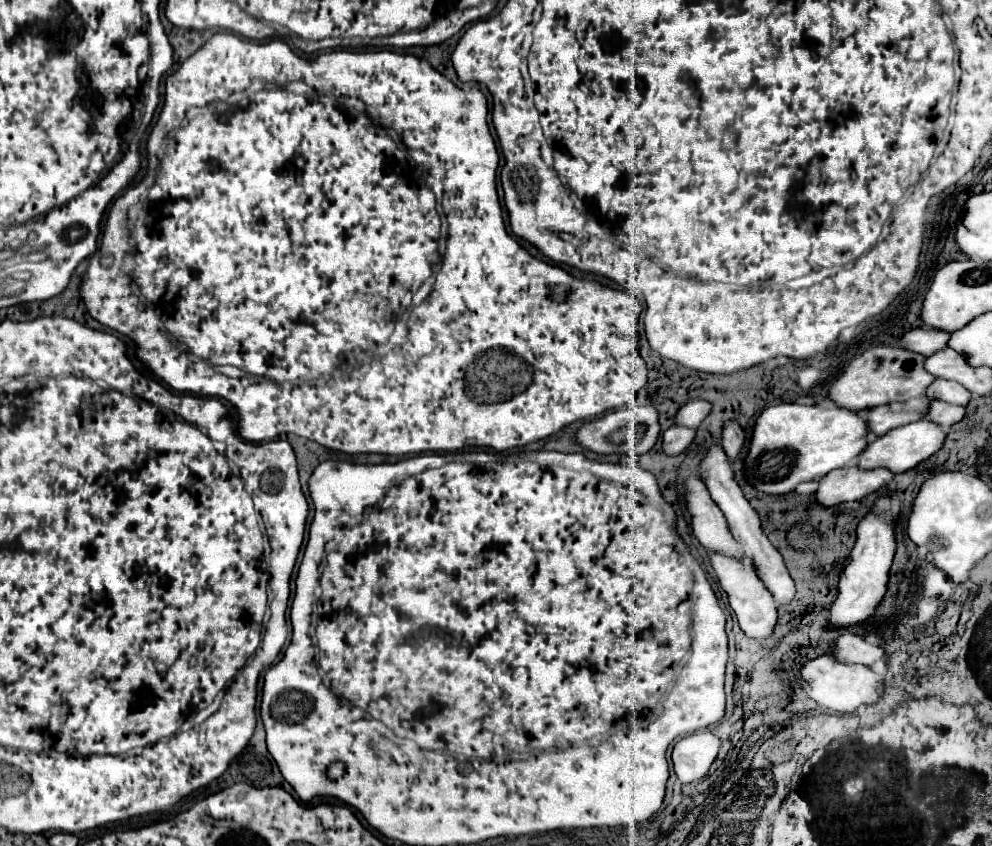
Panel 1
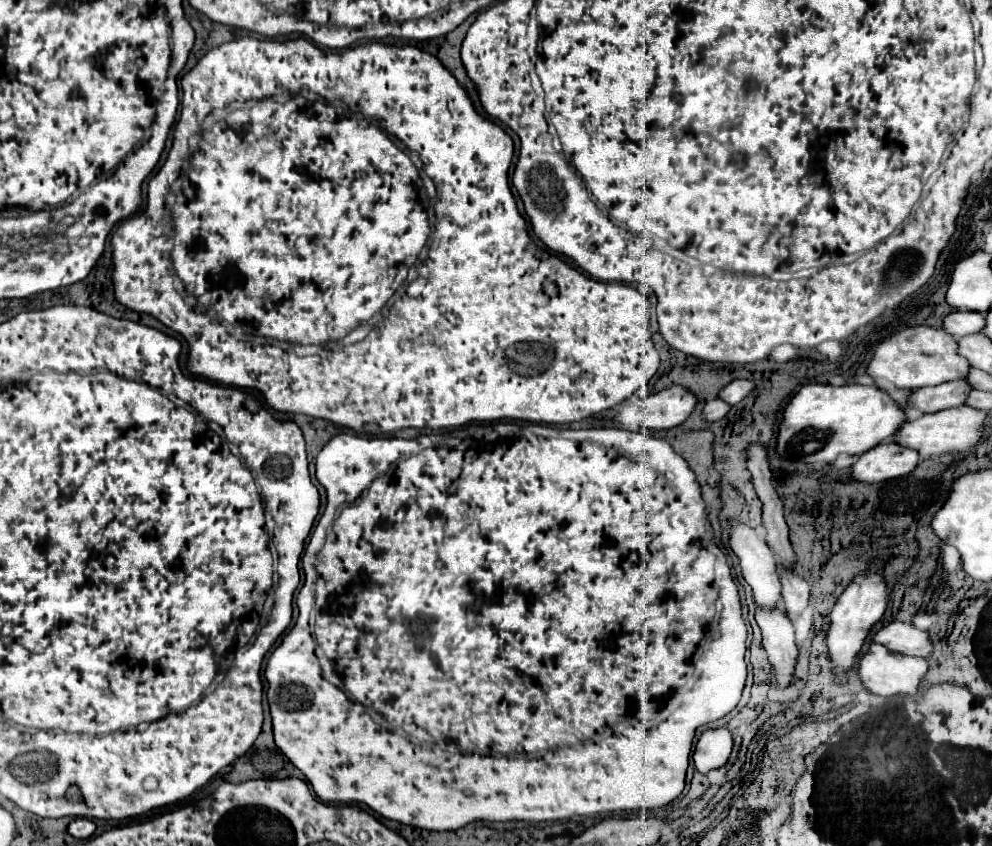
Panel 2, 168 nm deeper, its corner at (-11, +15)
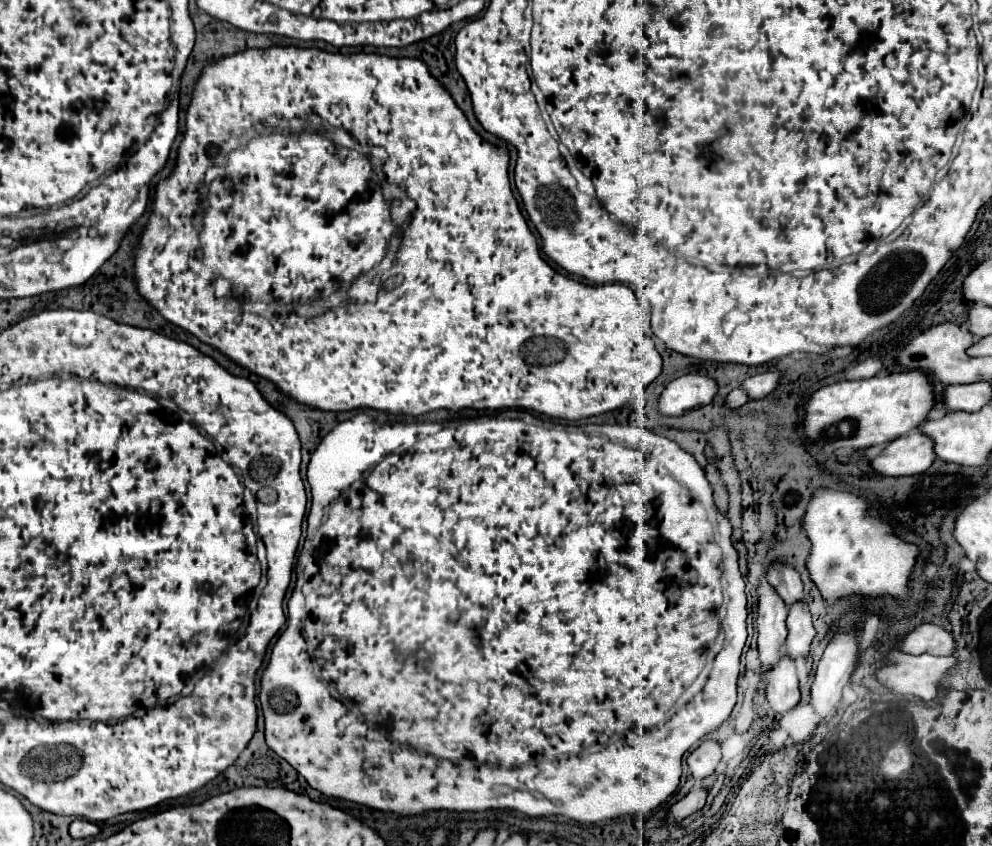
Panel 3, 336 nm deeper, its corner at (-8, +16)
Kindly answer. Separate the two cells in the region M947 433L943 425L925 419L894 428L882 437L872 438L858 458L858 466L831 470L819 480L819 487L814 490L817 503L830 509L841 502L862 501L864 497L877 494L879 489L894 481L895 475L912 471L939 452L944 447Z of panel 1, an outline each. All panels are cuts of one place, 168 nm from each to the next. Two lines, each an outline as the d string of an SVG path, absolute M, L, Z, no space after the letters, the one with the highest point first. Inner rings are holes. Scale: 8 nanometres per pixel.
M927 419L905 424L890 430L882 437L872 438L858 458L857 465L862 469L889 468L894 475L912 471L944 447L947 433L943 425Z
M848 466L831 470L819 480L819 487L814 490L815 499L826 509L841 502L862 501L864 497L877 494L879 489L889 485L894 479L894 473L883 467L862 469Z

